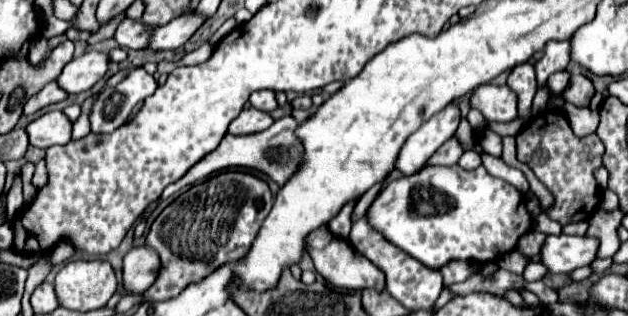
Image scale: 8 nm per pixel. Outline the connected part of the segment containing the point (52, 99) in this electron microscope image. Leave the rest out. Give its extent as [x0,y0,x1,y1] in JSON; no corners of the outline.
[23,81,67,115]

